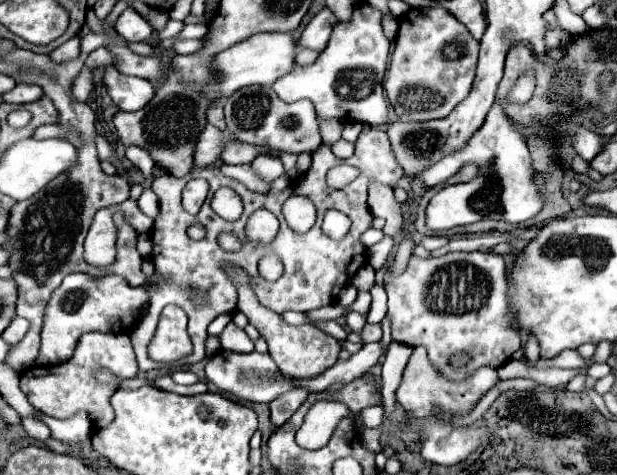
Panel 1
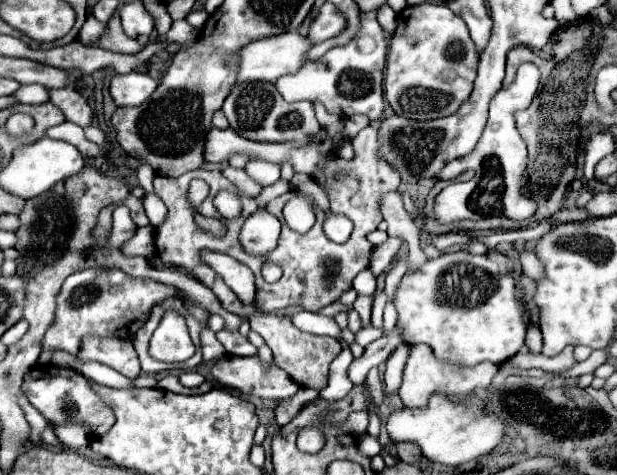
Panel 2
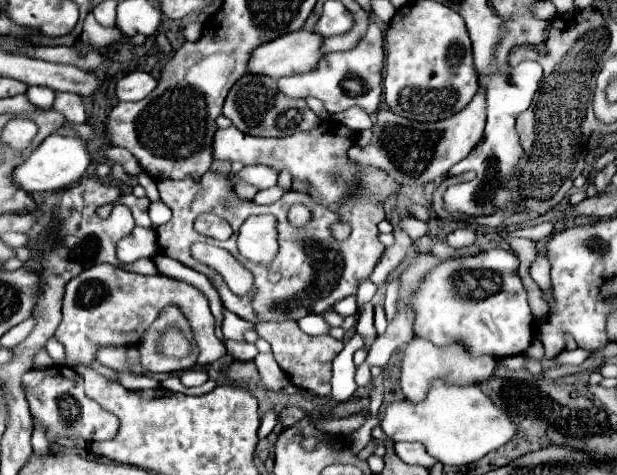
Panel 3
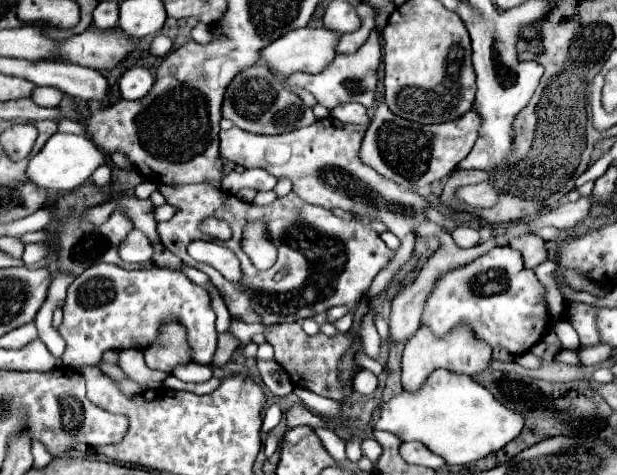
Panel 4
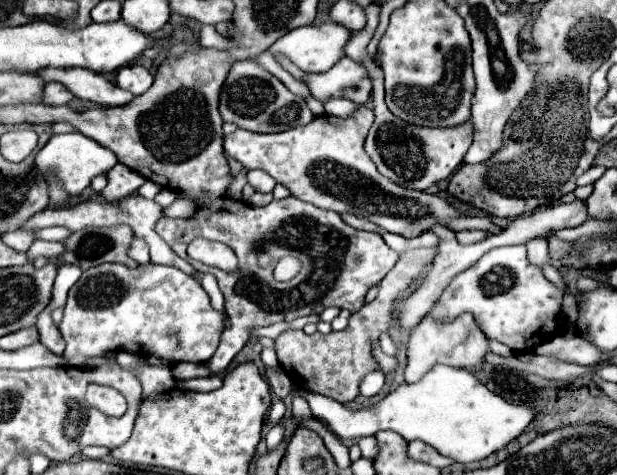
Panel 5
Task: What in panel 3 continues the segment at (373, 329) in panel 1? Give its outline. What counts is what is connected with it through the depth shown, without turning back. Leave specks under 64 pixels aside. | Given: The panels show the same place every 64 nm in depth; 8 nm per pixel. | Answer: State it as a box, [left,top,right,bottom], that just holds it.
[332,333,363,402]

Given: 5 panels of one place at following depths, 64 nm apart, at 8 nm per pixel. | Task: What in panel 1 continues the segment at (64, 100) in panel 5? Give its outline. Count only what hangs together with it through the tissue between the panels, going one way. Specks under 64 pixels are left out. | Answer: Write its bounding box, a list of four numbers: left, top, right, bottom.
[2,84,44,104]

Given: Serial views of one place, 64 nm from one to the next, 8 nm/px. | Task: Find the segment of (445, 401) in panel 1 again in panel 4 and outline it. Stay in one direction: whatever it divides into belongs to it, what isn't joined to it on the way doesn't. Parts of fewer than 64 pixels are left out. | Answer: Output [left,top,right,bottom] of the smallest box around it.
[402,324,492,390]

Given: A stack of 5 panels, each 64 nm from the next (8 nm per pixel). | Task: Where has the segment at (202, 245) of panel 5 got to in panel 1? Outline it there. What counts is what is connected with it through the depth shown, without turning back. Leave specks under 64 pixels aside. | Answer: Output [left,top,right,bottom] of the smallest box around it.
[222,264,340,380]

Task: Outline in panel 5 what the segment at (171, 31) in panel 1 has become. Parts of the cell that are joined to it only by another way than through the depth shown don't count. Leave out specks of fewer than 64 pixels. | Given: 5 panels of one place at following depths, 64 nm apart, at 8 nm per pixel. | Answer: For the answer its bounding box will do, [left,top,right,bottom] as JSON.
[197,25,224,50]

